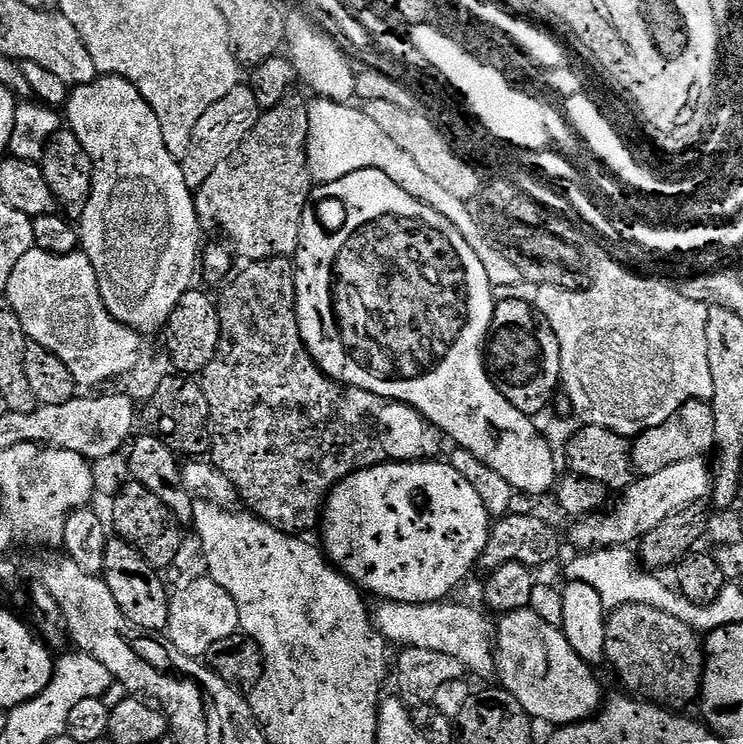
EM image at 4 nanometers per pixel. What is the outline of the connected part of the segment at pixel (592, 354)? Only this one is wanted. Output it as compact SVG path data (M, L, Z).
M606 258L602 262L600 274L592 278L591 283L581 291L562 289L547 282L541 283L536 289L534 308L539 315L544 317L544 321L550 325L552 333L558 338L562 392L572 401L573 413L577 417L580 415L584 424L602 426L606 430L614 430L619 436L635 438L641 432L650 430L654 426L662 426L662 422L669 420L681 406L692 400L711 401L714 394L714 378L710 374L710 358L706 354L709 305L686 298L680 292L679 287L672 285L671 288L664 280L647 280L644 276L635 276L634 273L627 272L618 261Z

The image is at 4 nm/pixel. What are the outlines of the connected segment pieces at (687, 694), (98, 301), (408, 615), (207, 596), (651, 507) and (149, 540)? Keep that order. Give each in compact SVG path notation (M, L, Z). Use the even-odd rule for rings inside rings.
M627 604L615 609L607 617L604 629L604 660L612 663L617 678L629 688L625 688L629 693L639 694L665 710L688 710L684 708L697 707L700 688L704 685L706 648L698 633L690 626L686 626L686 622L681 622L662 610L654 610L654 606Z
M33 246L26 254L22 254L22 258L18 258L18 266L14 266L8 279L6 299L10 302L14 314L18 314L18 322L22 322L25 337L31 343L46 346L46 350L58 354L58 358L66 362L70 374L74 374L77 385L81 389L92 388L95 384L104 384L115 376L124 378L141 360L141 333L118 323L106 310L102 302L96 271L90 258L82 250L59 256L43 252L41 248Z
M380 602L377 603L377 608L374 608L374 623L377 632L384 637L385 641L389 645L395 646L395 644L400 644L399 646L411 646L413 648L421 648L422 650L432 650L438 654L450 654L450 658L458 658L458 662L462 662L462 666L469 673L472 672L476 676L488 676L493 675L496 672L496 653L494 651L494 632L488 624L484 621L484 616L480 612L475 612L468 604L452 604L453 602L437 602L434 604L394 604L391 602Z
M207 578L192 580L170 596L169 624L166 629L167 643L178 646L184 656L197 658L207 657L210 646L214 642L222 642L222 638L230 638L240 632L238 606L234 606L234 598L218 586L218 582Z
M701 458L674 462L674 466L666 466L666 470L658 470L649 476L633 479L629 488L623 489L620 501L607 510L591 516L582 516L575 521L572 528L572 544L580 552L594 552L598 548L618 548L639 541L654 526L666 522L670 514L678 514L678 510L689 508L709 499L714 483L714 472L709 461Z
M129 480L112 500L112 520L119 539L139 550L157 570L165 570L178 556L182 548L182 526L172 511L152 491Z

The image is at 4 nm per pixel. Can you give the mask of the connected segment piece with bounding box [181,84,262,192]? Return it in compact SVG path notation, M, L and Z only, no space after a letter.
M241 84L226 94L225 98L216 102L214 106L206 110L202 118L198 120L192 135L192 148L184 156L183 178L192 191L196 191L206 184L208 178L218 166L222 164L238 148L241 142L252 132L254 126L262 115L262 109L258 106L254 92L249 85Z

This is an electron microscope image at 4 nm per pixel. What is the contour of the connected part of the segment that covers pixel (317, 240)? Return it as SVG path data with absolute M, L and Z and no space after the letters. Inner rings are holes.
M358 170L346 174L346 178L338 178L338 182L330 182L329 184L315 185L312 189L310 197L311 203L316 204L314 216L312 211L305 211L303 222L300 224L300 237L298 238L298 246L296 247L296 255L294 257L294 267L296 270L296 317L300 323L300 333L303 336L304 345L308 347L308 352L312 359L331 380L337 380L339 384L350 384L353 388L361 388L370 394L378 394L387 400L397 400L399 404L408 404L411 408L415 408L421 416L430 421L449 441L453 440L456 448L464 448L470 454L474 454L474 458L478 458L486 466L490 466L490 470L494 470L494 474L502 474L502 478L506 478L506 482L510 482L510 486L517 493L525 492L528 496L540 496L543 492L551 493L558 483L558 475L556 476L556 460L552 457L552 448L548 445L548 440L542 433L536 429L537 421L533 417L528 416L524 412L520 412L514 406L510 406L510 402L506 397L492 385L492 377L488 375L486 367L486 341L488 339L488 331L492 325L492 315L497 306L494 299L494 289L490 278L486 278L486 270L482 267L482 262L478 258L478 254L474 254L474 250L470 250L470 242L466 242L466 238L462 238L462 234L453 226L446 218L442 218L442 214L438 214L438 210L434 210L430 206L426 206L418 198L414 198L410 194L406 194L406 190L402 190L402 186L398 186L390 178L386 178L386 174L382 174L382 170Z

